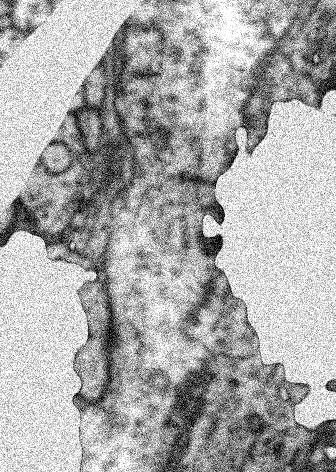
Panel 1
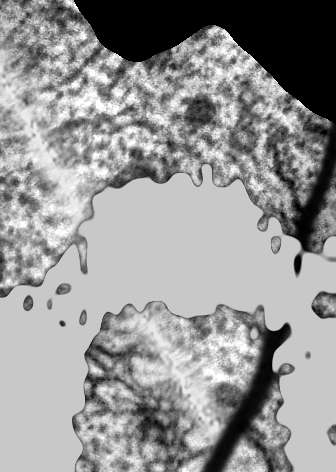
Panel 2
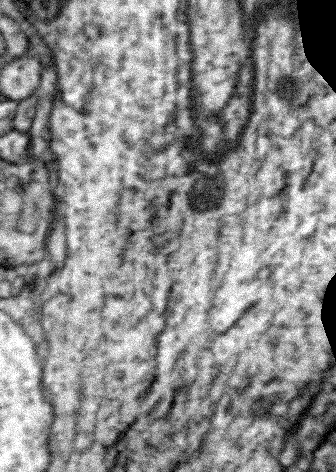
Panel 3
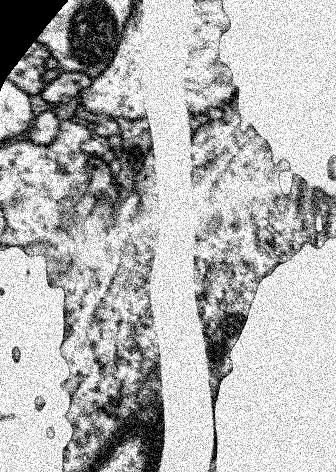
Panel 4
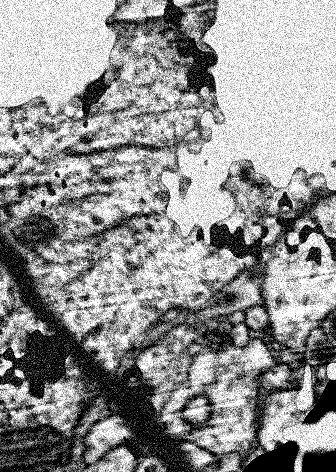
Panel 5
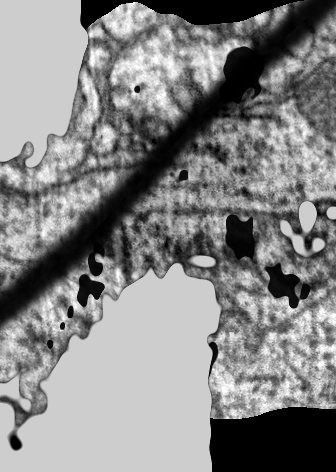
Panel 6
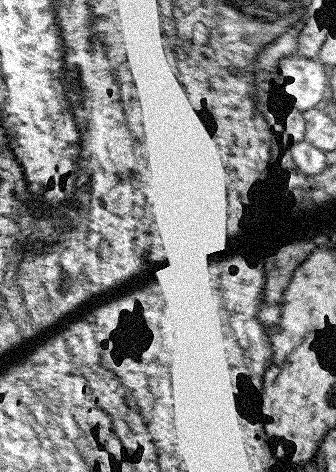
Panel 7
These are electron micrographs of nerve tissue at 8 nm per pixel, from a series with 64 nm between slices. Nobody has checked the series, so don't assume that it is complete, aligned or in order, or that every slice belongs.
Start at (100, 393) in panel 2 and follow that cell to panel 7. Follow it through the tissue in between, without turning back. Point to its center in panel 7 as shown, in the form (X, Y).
(306, 159)

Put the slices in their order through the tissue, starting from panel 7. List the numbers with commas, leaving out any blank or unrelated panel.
7, 3, 4, 5, 1, 6, 2

